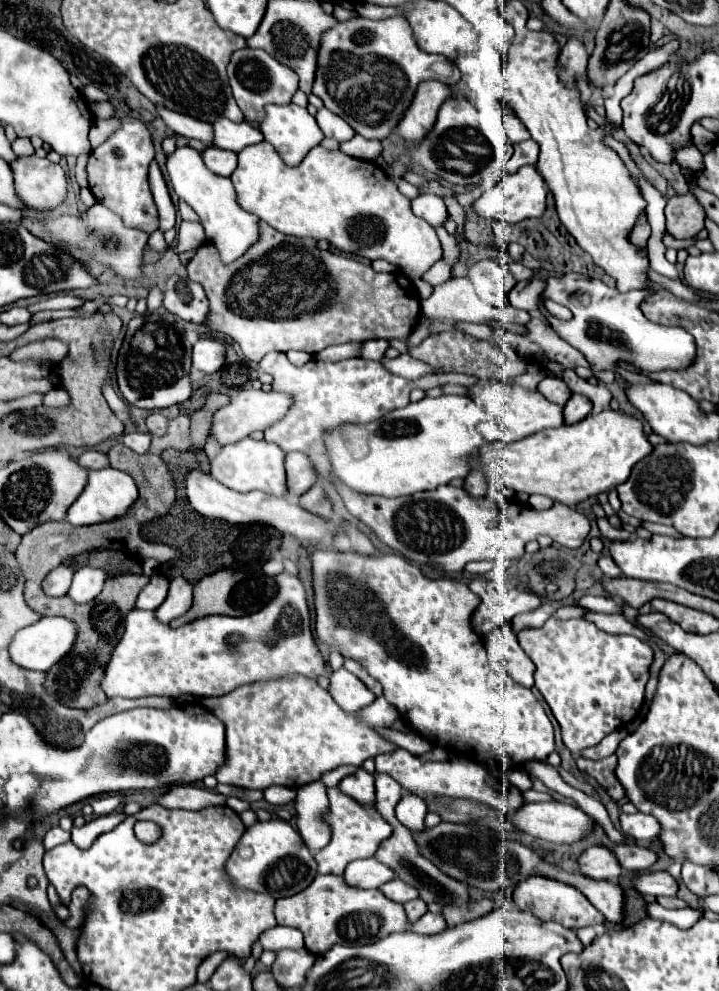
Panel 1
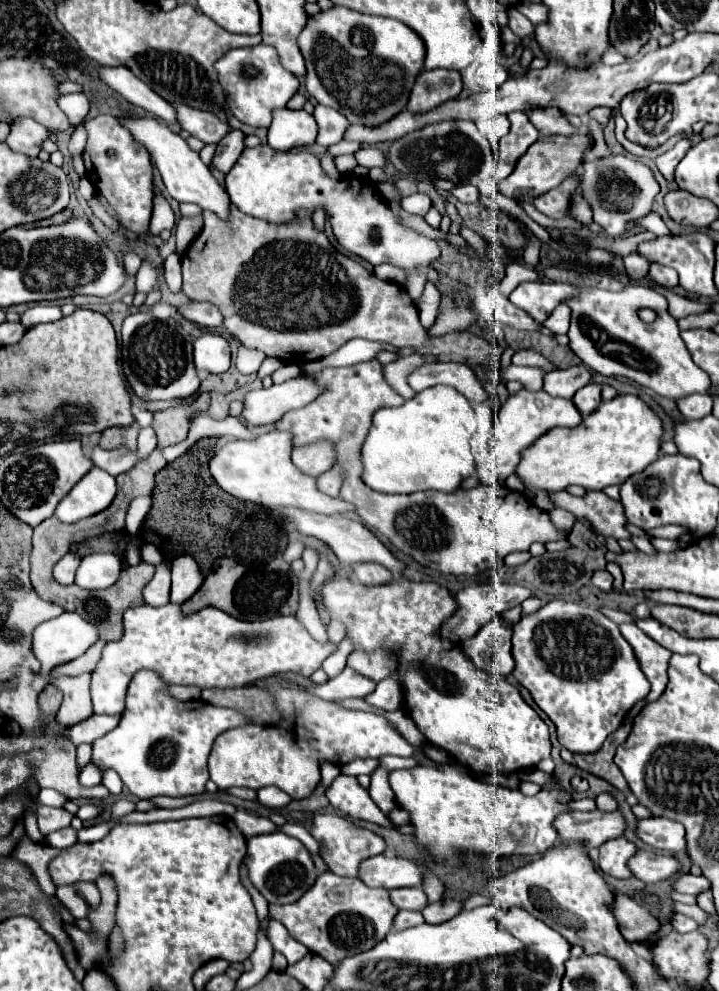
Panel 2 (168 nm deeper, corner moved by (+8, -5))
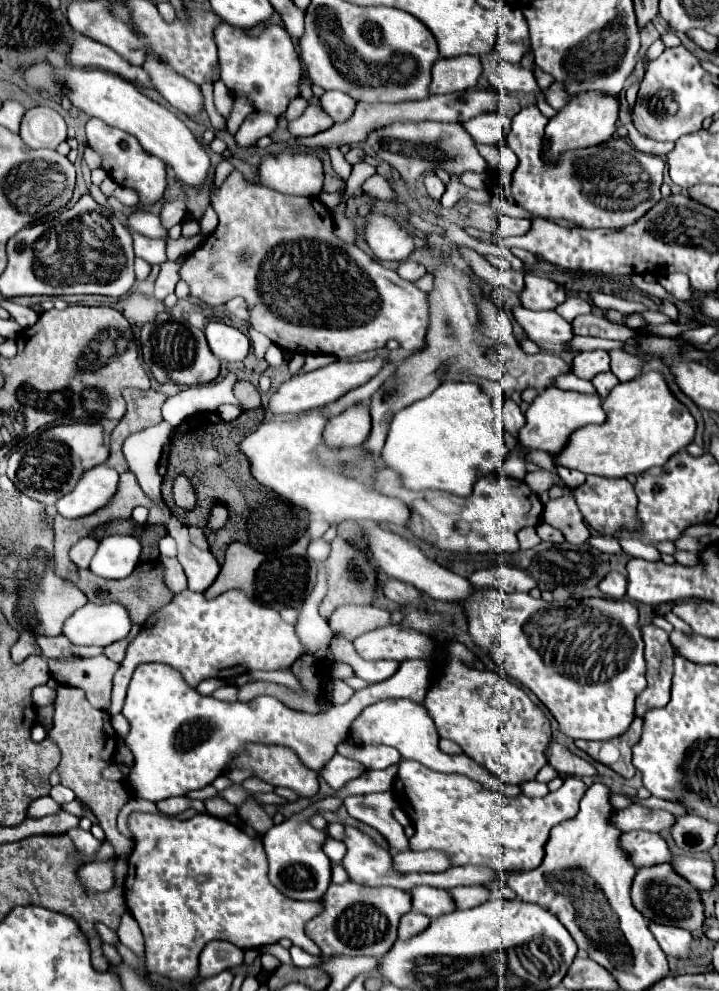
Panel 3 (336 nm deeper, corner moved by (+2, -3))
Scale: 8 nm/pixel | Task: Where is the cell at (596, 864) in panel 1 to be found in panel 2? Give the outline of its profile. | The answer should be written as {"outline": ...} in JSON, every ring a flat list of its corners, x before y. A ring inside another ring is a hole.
{"outline":[[613,838,599,846,599,860,597,866,603,874,613,878,629,878,631,872,627,868,627,860,635,854,635,844,627,842,625,838]]}

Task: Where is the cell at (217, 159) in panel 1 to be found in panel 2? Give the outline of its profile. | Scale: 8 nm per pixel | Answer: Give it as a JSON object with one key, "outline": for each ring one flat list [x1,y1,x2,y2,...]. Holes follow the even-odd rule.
{"outline":[[231,130,231,132,221,140,221,144,217,144,217,150,215,150,215,156,213,156,211,166,217,168,219,172,227,174,227,172,233,168,233,164,237,162,239,154,243,152,243,148,245,148,245,146,243,146,243,132]]}

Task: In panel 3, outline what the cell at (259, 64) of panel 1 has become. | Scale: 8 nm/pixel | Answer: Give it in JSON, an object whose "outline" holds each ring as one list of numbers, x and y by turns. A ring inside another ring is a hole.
{"outline":[[221,22,215,28,213,38,219,48,221,80,233,96,247,94,255,110,267,110,275,116,281,116,287,104,299,96,299,80,303,76,303,68,291,36,287,36,283,26,267,24,259,36,247,36,245,30]]}

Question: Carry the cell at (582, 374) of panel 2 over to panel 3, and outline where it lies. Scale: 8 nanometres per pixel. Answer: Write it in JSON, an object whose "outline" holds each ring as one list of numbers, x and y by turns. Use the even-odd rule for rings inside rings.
{"outline":[[591,350,591,352,579,352,573,358,573,374,585,380,593,380,599,372,607,372,611,364,607,350]]}

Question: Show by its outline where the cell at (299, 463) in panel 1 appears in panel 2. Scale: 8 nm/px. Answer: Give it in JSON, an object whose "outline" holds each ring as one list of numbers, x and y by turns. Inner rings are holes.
{"outline":[[317,442,317,444,295,448,291,452,291,460,303,474,317,478,319,474,327,472,333,466,335,450,327,442]]}

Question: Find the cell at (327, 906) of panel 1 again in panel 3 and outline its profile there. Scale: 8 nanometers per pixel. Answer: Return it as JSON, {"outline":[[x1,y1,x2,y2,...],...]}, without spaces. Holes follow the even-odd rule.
{"outline":[[347,880,345,884,331,884,325,892,323,900,323,912,315,916,311,922,307,922,305,930,307,936,321,948,323,956,333,956,333,954,345,954,345,956,385,956,391,950,391,944,397,940,397,924,403,914,411,910,411,894,397,890,397,888,369,888,355,884]]}

